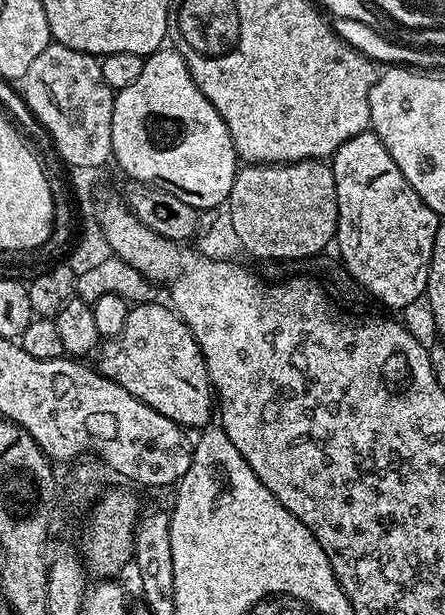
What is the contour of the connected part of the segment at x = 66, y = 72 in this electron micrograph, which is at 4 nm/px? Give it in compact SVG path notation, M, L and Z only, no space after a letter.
M52 43L33 59L29 71L21 78L23 85L23 97L31 108L31 113L47 128L49 136L55 140L55 149L59 157L64 161L64 166L78 167L90 166L103 169L106 161L112 160L111 156L111 132L113 131L113 107L115 106L116 90L105 83L103 67L98 57L92 57L90 53L73 51L73 47L65 47L58 43Z

